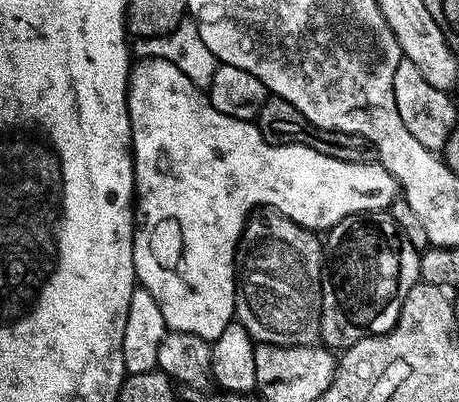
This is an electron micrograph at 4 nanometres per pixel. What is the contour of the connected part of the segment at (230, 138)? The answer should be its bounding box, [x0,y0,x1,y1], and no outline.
[128,57,398,341]

